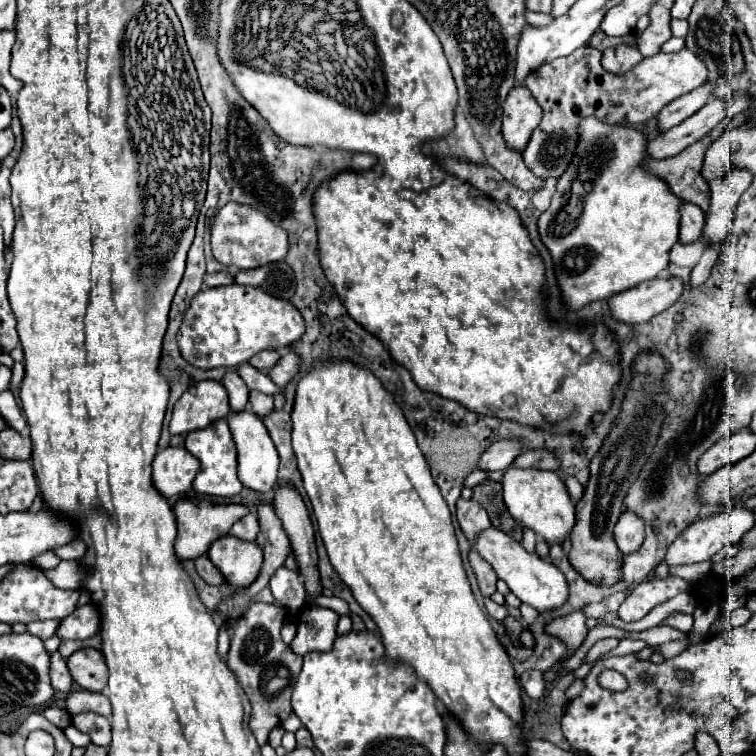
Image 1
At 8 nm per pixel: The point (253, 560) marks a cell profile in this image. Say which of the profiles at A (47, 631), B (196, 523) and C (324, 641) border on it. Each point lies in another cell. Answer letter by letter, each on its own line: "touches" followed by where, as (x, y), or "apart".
A: apart
B: touches (215, 540)
C: apart

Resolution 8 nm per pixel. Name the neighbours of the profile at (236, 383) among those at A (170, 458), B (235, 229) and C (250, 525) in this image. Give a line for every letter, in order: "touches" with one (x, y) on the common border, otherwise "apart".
A: apart
B: apart
C: apart

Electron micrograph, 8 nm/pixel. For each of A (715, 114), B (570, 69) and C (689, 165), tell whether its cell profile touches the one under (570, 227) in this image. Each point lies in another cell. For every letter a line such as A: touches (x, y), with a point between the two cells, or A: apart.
A: touches (646, 148)
B: touches (579, 135)
C: touches (660, 178)

